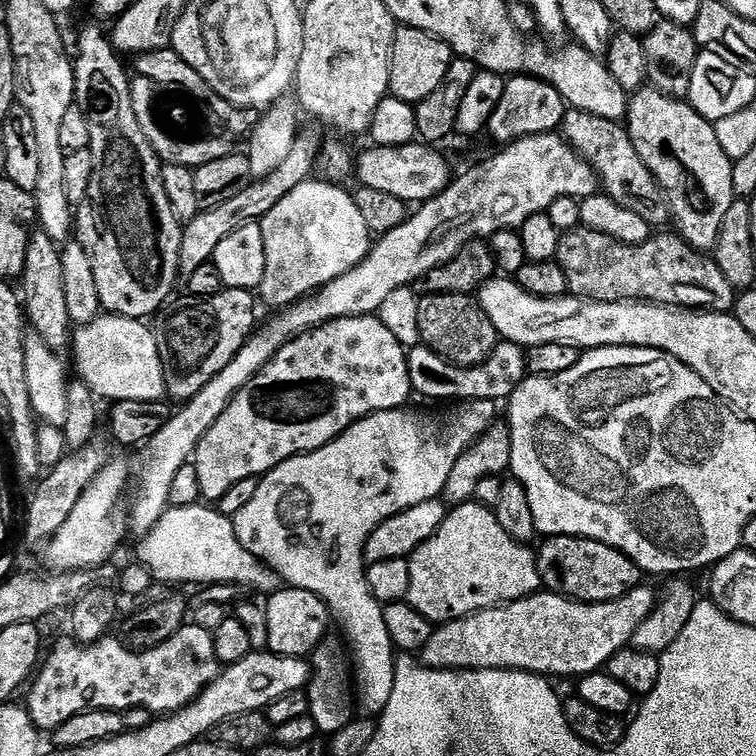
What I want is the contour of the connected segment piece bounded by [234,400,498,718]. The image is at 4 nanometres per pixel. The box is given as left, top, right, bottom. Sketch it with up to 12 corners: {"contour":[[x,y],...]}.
{"contour":[[495,400],[374,412],[259,477],[238,542],[340,623],[379,717],[366,542],[437,499]]}

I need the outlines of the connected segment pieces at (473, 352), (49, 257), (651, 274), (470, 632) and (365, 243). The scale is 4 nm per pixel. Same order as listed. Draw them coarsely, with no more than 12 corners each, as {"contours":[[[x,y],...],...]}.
{"contours":[[[469,293],[424,294],[421,343],[452,364],[481,364],[497,328]],[[33,231],[18,280],[31,331],[67,349],[74,325],[57,241]],[[679,234],[623,244],[561,235],[587,301],[731,313],[738,292]],[[541,590],[439,625],[443,672],[588,676],[656,608],[605,604]],[[309,178],[259,221],[272,310],[366,258],[355,195]]]}

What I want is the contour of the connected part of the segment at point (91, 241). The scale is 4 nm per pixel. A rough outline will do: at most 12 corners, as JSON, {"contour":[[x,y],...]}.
{"contour":[[99,23],[80,32],[90,122],[74,224],[100,307],[144,320],[180,276],[182,222]]}

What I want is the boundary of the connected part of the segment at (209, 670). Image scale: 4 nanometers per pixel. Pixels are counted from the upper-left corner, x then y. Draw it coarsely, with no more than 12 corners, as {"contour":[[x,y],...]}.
{"contour":[[185,623],[133,651],[119,638],[47,653],[34,726],[74,714],[185,708],[219,678],[212,633]]}

